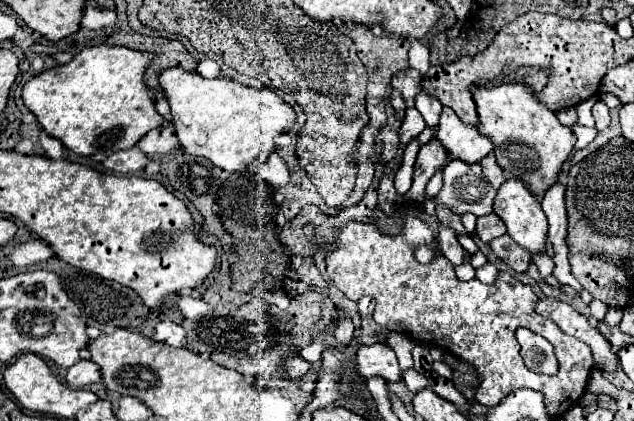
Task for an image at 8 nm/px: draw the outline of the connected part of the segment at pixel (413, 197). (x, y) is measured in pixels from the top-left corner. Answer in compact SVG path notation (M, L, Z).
M437 137L429 139L429 143L425 143L417 155L417 163L415 163L415 175L413 175L413 185L411 189L405 193L405 201L417 201L417 205L423 203L423 195L425 195L425 185L427 181L441 171L447 163L451 161L449 151L441 145L441 141Z

